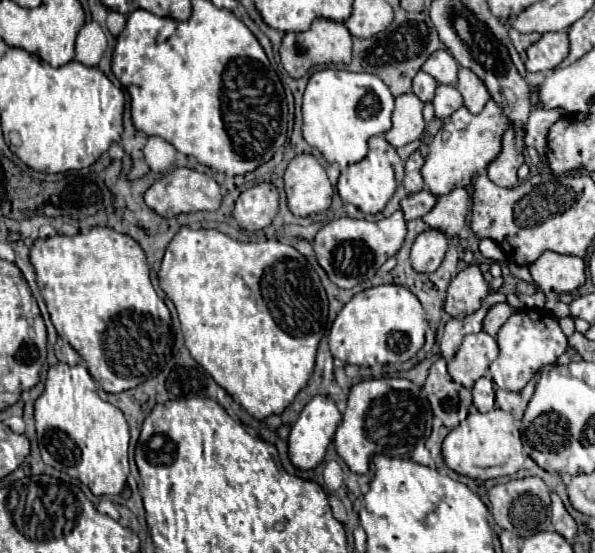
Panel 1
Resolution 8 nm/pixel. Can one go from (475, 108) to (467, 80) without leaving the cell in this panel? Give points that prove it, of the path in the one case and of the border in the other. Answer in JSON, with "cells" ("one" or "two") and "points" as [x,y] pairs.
{"cells":"one","points":[[469,94]]}

